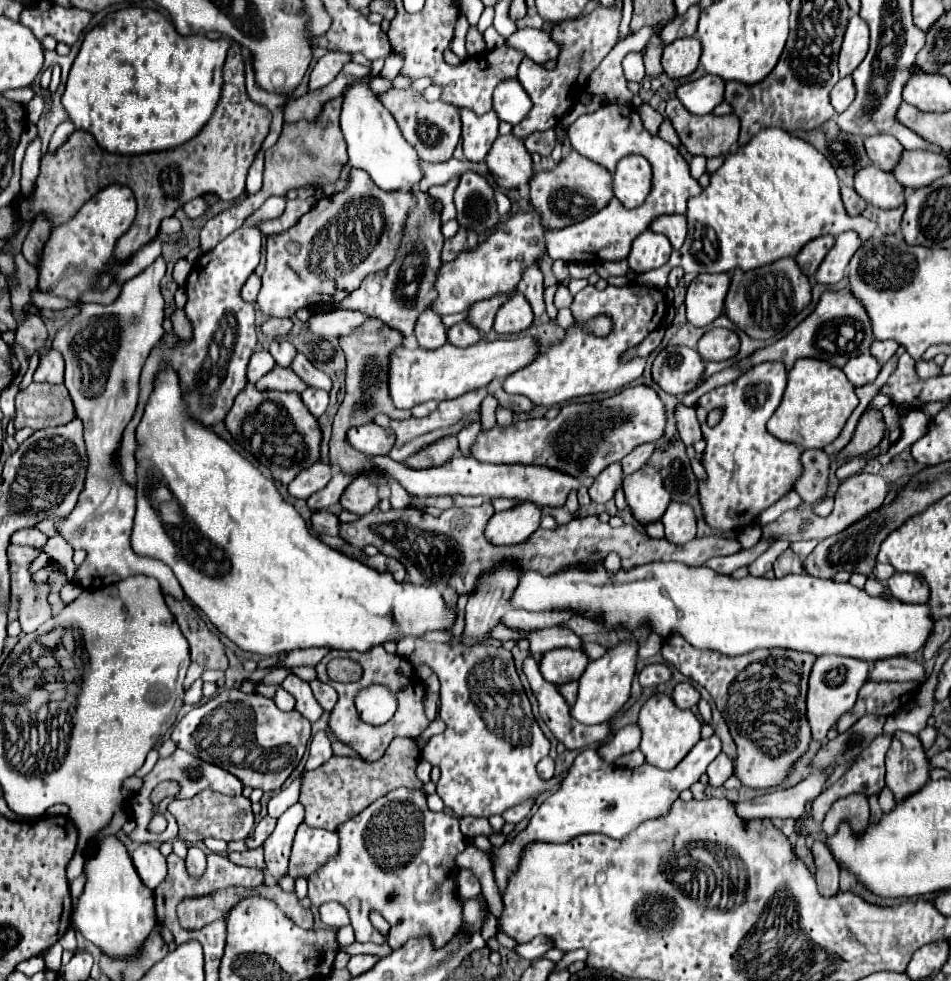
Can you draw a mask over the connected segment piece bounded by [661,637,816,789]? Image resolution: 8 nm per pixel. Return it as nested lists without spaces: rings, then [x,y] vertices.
[[[682,637],[666,639],[661,654],[666,663],[674,665],[684,677],[690,677],[712,695],[738,749],[734,775],[740,783],[752,789],[782,785],[794,763],[808,751],[812,739],[806,719],[806,691],[816,655],[764,649],[742,657],[726,657],[708,649],[694,649]]]

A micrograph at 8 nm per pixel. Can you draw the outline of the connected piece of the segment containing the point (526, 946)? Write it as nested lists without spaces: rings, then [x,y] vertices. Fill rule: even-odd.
[[[534,937],[532,941],[528,941],[528,943],[522,943],[522,945],[518,945],[514,951],[520,955],[520,957],[524,957],[524,959],[530,959],[530,961],[534,961],[534,959],[538,959],[538,957],[542,957],[546,951],[550,951],[554,945],[550,945],[550,939],[548,937]]]

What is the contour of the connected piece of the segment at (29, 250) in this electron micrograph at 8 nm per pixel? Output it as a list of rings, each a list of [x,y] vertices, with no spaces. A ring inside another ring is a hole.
[[[38,217],[38,219],[32,223],[32,227],[30,227],[28,235],[26,235],[26,241],[24,241],[24,245],[22,245],[22,255],[24,255],[26,261],[28,261],[30,265],[34,265],[34,267],[40,265],[42,253],[44,253],[44,245],[46,245],[46,241],[48,241],[48,237],[50,237],[50,225],[44,223],[44,221],[48,221],[48,219],[46,219],[46,217]]]

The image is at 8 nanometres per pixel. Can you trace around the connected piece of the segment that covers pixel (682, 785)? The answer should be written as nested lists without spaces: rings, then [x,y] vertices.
[[[712,735],[708,739],[700,739],[692,747],[692,751],[680,761],[678,767],[662,771],[650,763],[644,763],[636,769],[616,767],[612,763],[602,761],[594,747],[584,749],[574,759],[568,777],[560,783],[560,789],[554,795],[550,795],[534,813],[530,825],[522,833],[518,833],[512,843],[504,843],[500,849],[492,851],[496,855],[494,877],[498,889],[502,891],[506,887],[508,877],[518,867],[522,849],[532,841],[566,843],[584,833],[602,833],[612,839],[622,839],[630,831],[634,831],[642,821],[666,815],[670,805],[678,799],[680,791],[696,783],[700,775],[706,773],[706,767],[718,757],[718,753],[720,739],[718,735]]]

